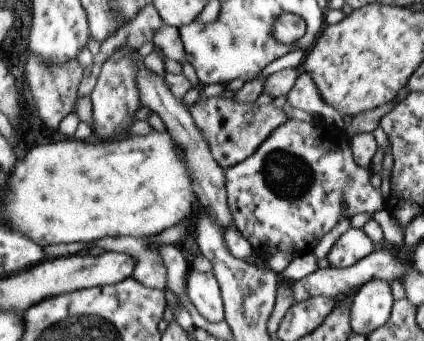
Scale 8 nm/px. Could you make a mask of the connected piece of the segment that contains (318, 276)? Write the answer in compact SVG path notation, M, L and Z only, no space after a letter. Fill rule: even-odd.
M378 247L354 265L343 268L330 266L326 269L317 268L316 271L309 273L309 275L303 277L303 279L299 279L299 281L291 281L293 283L291 285L291 289L293 289L293 304L315 296L325 296L333 300L338 300L340 297L355 293L361 285L365 285L371 279L379 279L379 281L385 282L395 281L395 279L399 280L401 279L401 273L405 269L407 267L403 267L403 261Z

